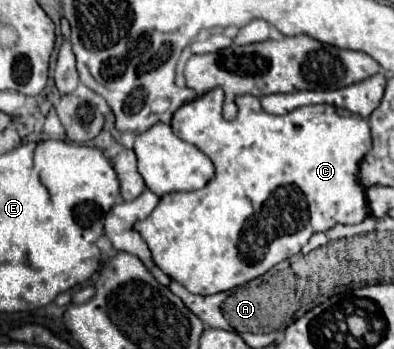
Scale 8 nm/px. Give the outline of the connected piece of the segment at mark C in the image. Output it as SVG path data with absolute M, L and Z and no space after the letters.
M217 87L209 93L205 93L203 97L195 99L195 101L189 101L185 103L175 115L173 115L173 121L171 121L171 127L173 127L173 133L187 141L187 143L193 143L195 147L199 147L207 157L211 157L213 165L215 165L215 177L199 191L187 191L187 193L171 193L171 195L163 195L157 203L157 207L153 209L153 213L135 223L135 231L143 237L143 241L147 243L149 251L151 251L151 259L153 263L165 273L169 275L171 279L179 281L183 287L187 287L187 291L191 293L197 293L197 295L215 295L215 293L221 293L221 291L229 291L233 287L241 287L245 283L249 283L251 279L255 277L261 277L263 273L267 273L273 265L297 255L301 251L301 247L309 241L309 237L313 233L319 233L319 231L327 231L331 227L335 227L337 223L345 223L345 225L357 225L361 221L365 221L369 217L369 205L367 205L367 199L365 199L365 187L359 183L357 179L357 171L359 171L359 163L363 161L363 157L371 151L371 133L369 133L369 123L357 115L351 115L351 117L343 117L337 113L335 107L331 105L307 105L307 107L299 107L287 115L271 115L271 113L265 113L261 109L261 103L255 95L239 95L235 99L235 105L239 109L235 121L225 121L221 117L221 103L223 103L223 91Z

